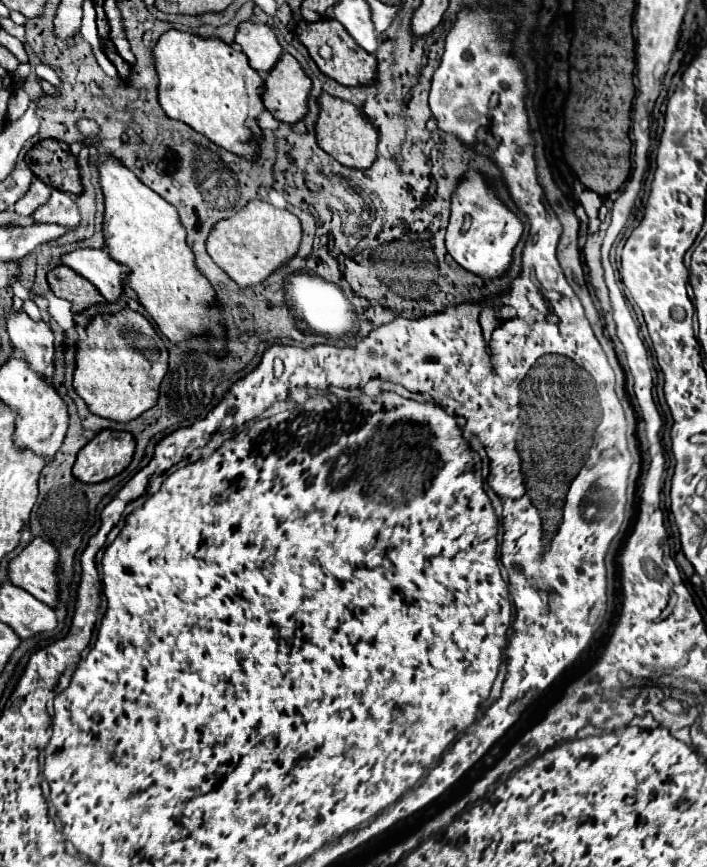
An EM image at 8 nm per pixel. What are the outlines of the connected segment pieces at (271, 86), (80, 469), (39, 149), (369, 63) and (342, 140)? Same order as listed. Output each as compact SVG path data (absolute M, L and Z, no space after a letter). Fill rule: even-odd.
M283 54L275 70L265 76L263 104L279 122L295 124L309 112L307 100L311 88L313 82L301 64L291 54Z
M103 430L77 456L75 478L85 484L97 484L121 474L133 460L135 438L129 432Z
M41 140L25 156L27 166L47 186L67 194L83 194L77 158L71 154L69 144L59 140Z
M323 18L321 22L313 22L313 24L305 24L305 22L299 22L297 24L297 36L299 40L307 46L311 58L317 62L319 70L337 80L339 84L343 86L367 86L367 84L373 84L375 78L377 78L377 58L369 52L365 52L361 46L357 46L357 42L353 42L353 38L349 38L347 30L333 18ZM327 42L331 48L333 48L333 60L323 60L319 56L319 46Z
M323 94L319 98L321 114L317 118L317 142L319 146L331 154L337 162L341 162L347 168L357 168L357 170L367 170L375 158L377 158L377 142L379 134L373 128L369 120L361 114L361 110L341 98L333 98Z

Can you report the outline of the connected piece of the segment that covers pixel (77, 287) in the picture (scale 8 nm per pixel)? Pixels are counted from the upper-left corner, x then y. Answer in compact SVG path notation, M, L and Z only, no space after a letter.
M57 266L47 274L49 286L57 298L71 302L71 312L79 314L87 310L93 304L103 304L105 298L99 294L99 290L85 280L83 276L75 274L67 266Z

